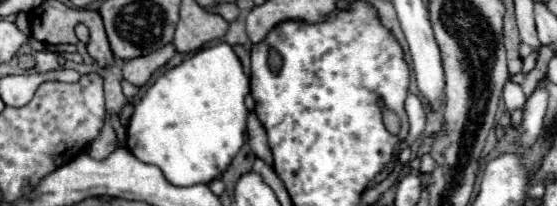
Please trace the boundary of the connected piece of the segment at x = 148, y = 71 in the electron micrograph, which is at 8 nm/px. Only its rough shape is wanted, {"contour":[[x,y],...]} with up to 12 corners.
{"contour":[[175,47],[127,61],[123,79],[143,87],[159,67],[169,63]]}

